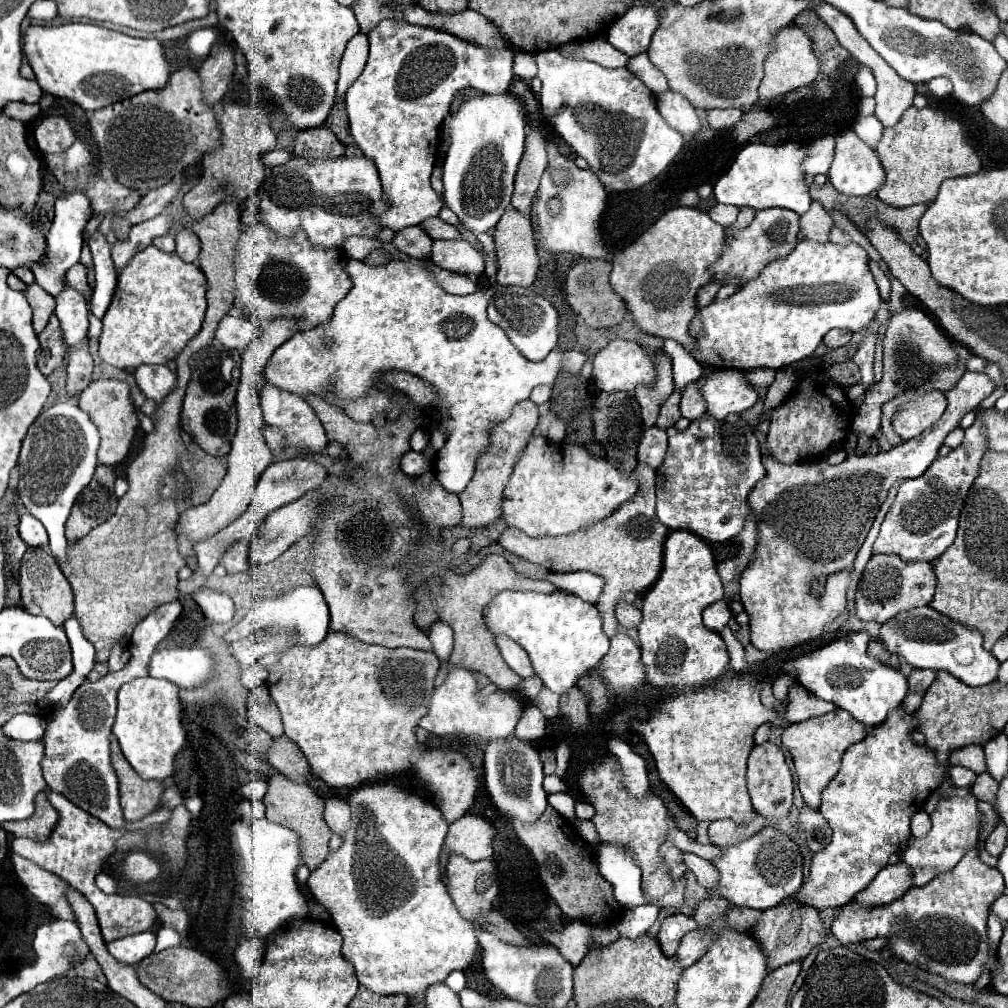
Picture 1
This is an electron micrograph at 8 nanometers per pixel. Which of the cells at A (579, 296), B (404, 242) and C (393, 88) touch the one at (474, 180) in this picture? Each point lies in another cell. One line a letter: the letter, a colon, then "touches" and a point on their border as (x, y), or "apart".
A: apart
B: apart
C: touches (494, 94)

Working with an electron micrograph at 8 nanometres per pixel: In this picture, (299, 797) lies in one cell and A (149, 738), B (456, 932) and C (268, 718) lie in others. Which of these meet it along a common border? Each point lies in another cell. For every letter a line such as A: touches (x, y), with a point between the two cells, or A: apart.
A: apart
B: touches (320, 863)
C: apart

